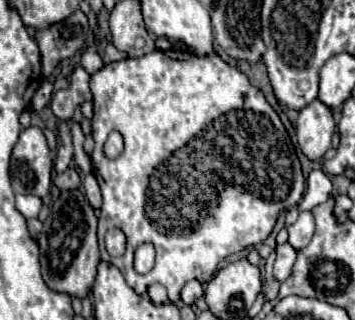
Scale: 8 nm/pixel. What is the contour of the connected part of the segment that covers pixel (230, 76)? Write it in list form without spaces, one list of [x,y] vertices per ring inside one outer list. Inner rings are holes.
[[[155,49],[143,57],[127,57],[127,59],[109,63],[97,73],[93,73],[91,93],[93,93],[93,105],[95,105],[93,121],[91,121],[95,149],[91,155],[91,163],[93,163],[93,173],[103,193],[101,219],[99,219],[99,229],[97,229],[101,259],[107,263],[113,263],[123,273],[127,285],[131,285],[139,295],[143,295],[151,283],[161,283],[167,289],[169,299],[177,303],[181,289],[187,281],[197,279],[199,283],[207,283],[213,277],[215,267],[225,257],[245,247],[259,245],[261,241],[265,241],[271,229],[275,227],[279,213],[301,201],[301,195],[305,191],[303,173],[299,173],[301,165],[279,115],[265,101],[263,93],[257,87],[249,85],[249,79],[239,69],[225,63],[219,55],[197,57],[185,49],[183,51]],[[111,131],[119,131],[125,141],[123,153],[115,159],[107,159],[103,153],[103,143],[107,141],[107,135]],[[179,147],[181,151],[173,155],[173,151]],[[195,175],[199,175],[201,183],[209,185],[211,189],[215,189],[217,179],[225,179],[225,183],[229,183],[219,189],[219,203],[213,209],[209,209],[209,213],[205,213],[205,207],[213,203],[211,201],[213,193],[193,193]],[[147,185],[149,185],[149,199],[145,199]],[[171,217],[183,217],[183,225],[181,221],[179,223],[171,221]],[[197,219],[199,219],[199,225],[193,229],[191,235],[177,237],[177,235],[185,235],[185,231],[189,231],[189,227],[193,227],[193,221]],[[107,227],[119,227],[127,237],[127,249],[119,259],[111,259],[111,255],[105,251],[103,237],[105,237]],[[141,243],[155,245],[155,265],[145,275],[139,275],[133,269],[133,253],[137,245]]]

